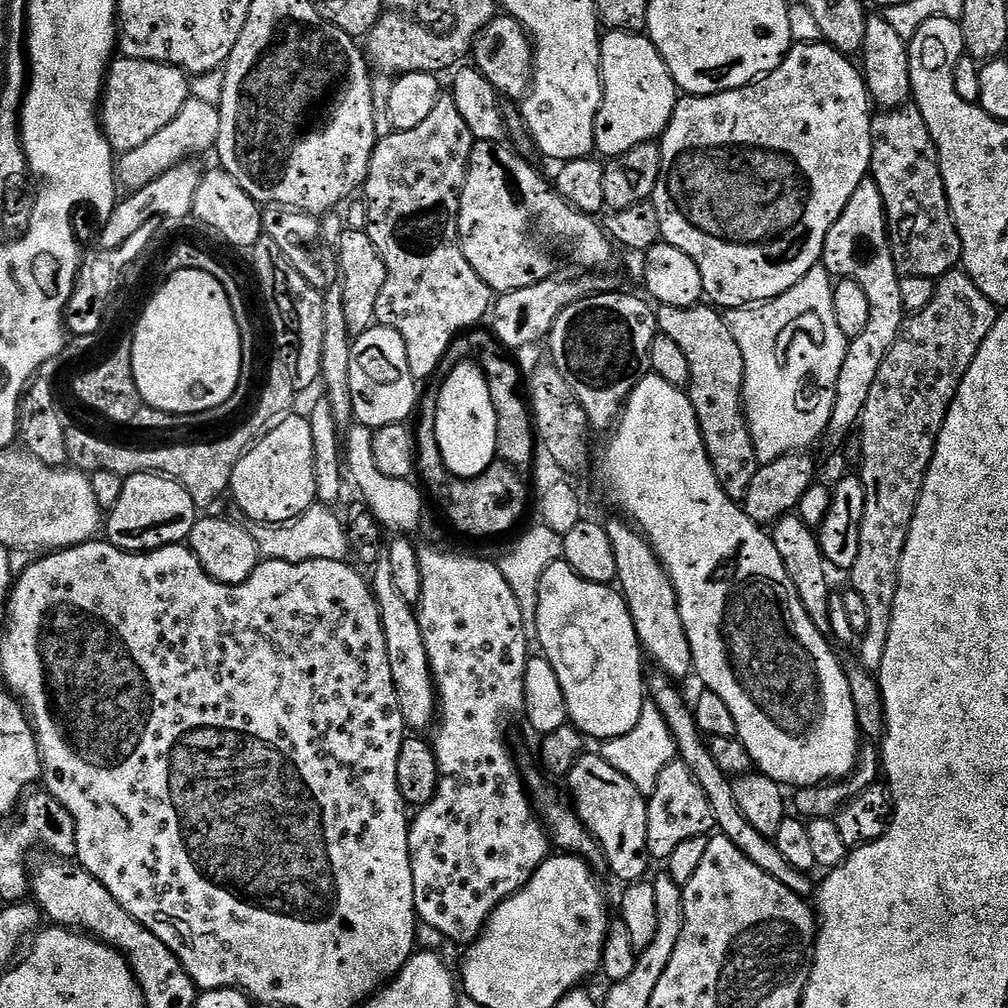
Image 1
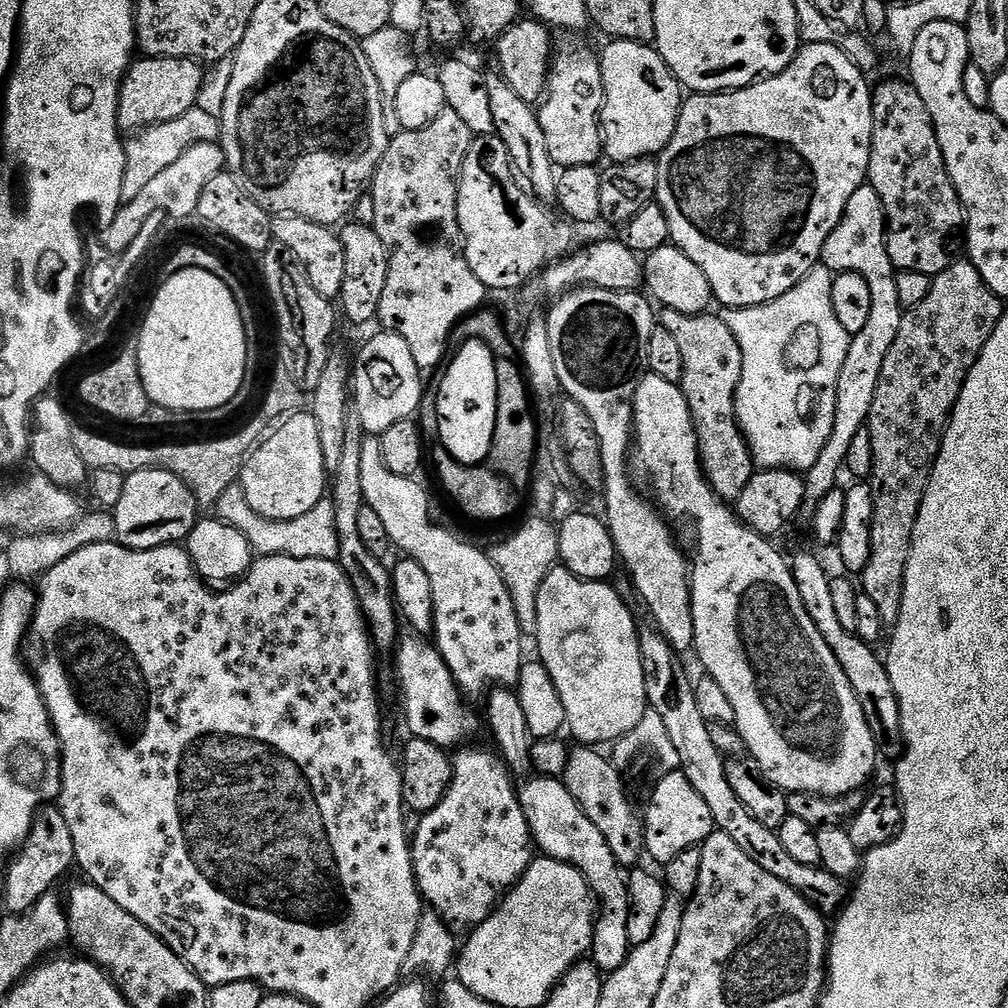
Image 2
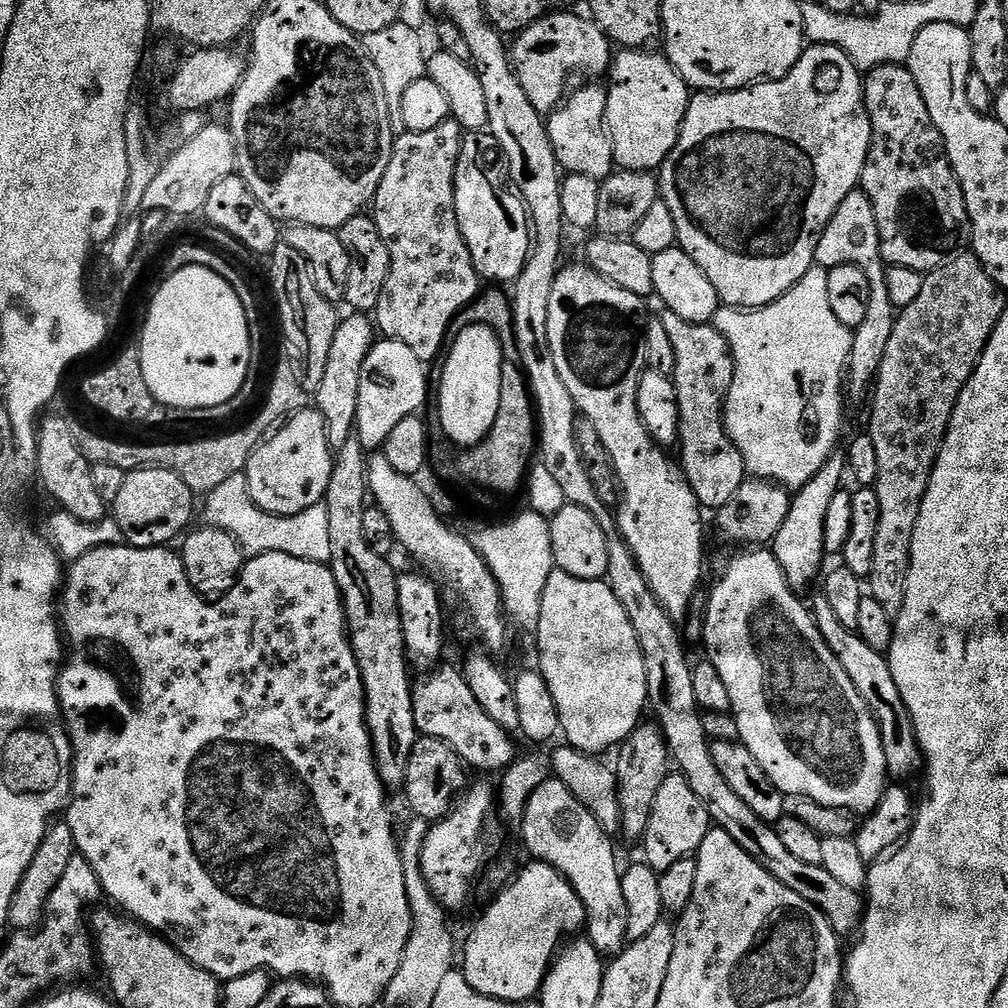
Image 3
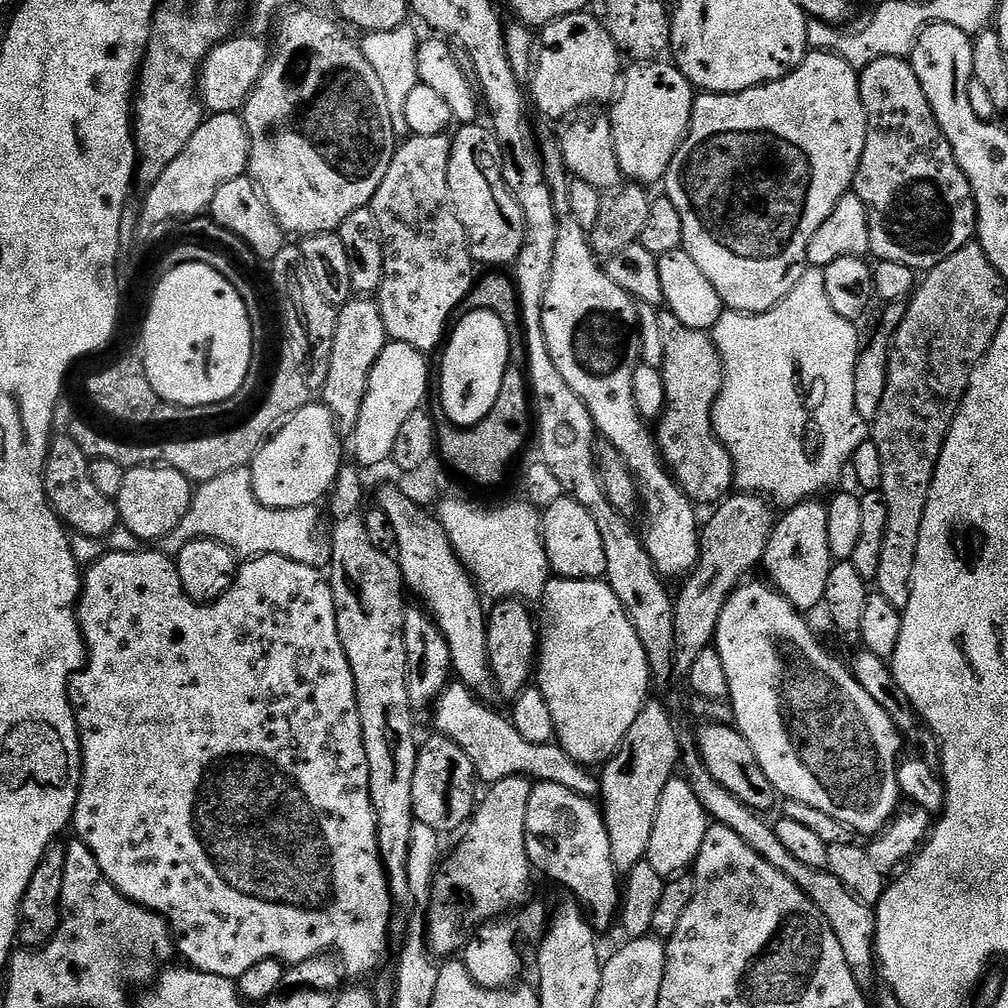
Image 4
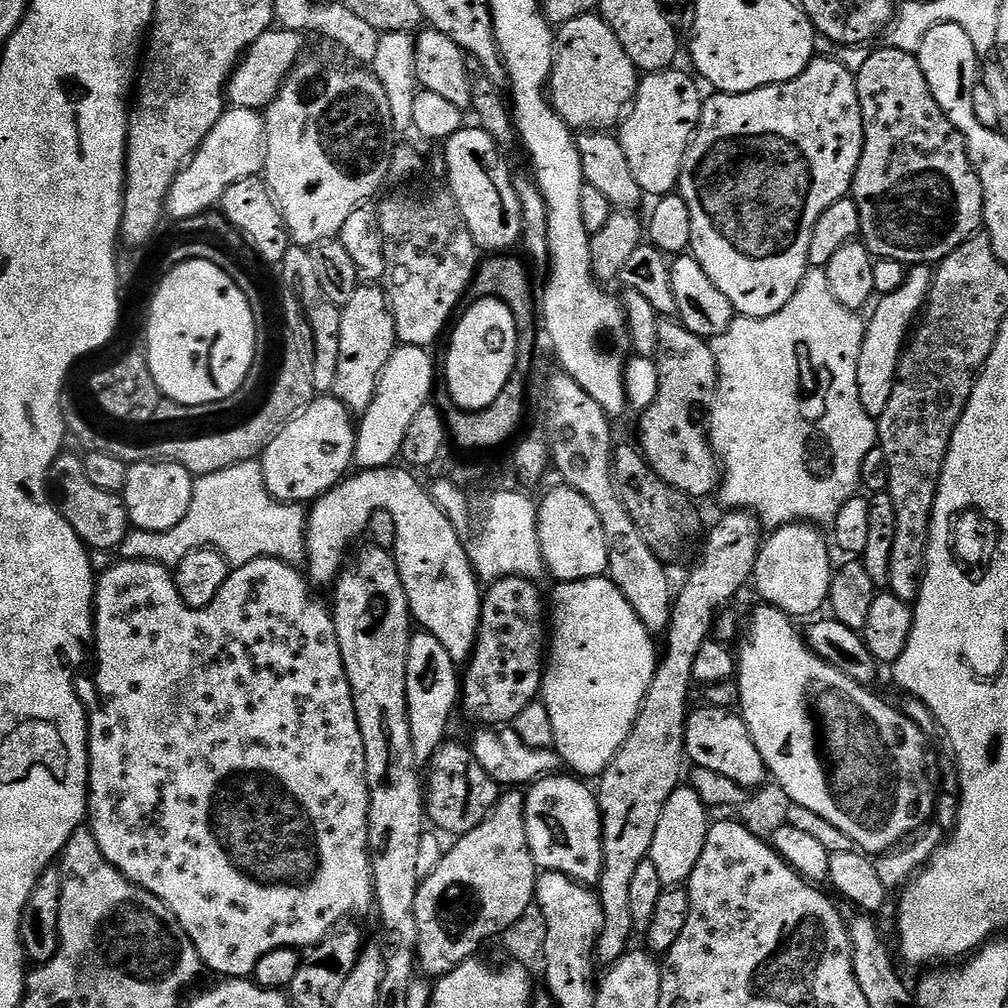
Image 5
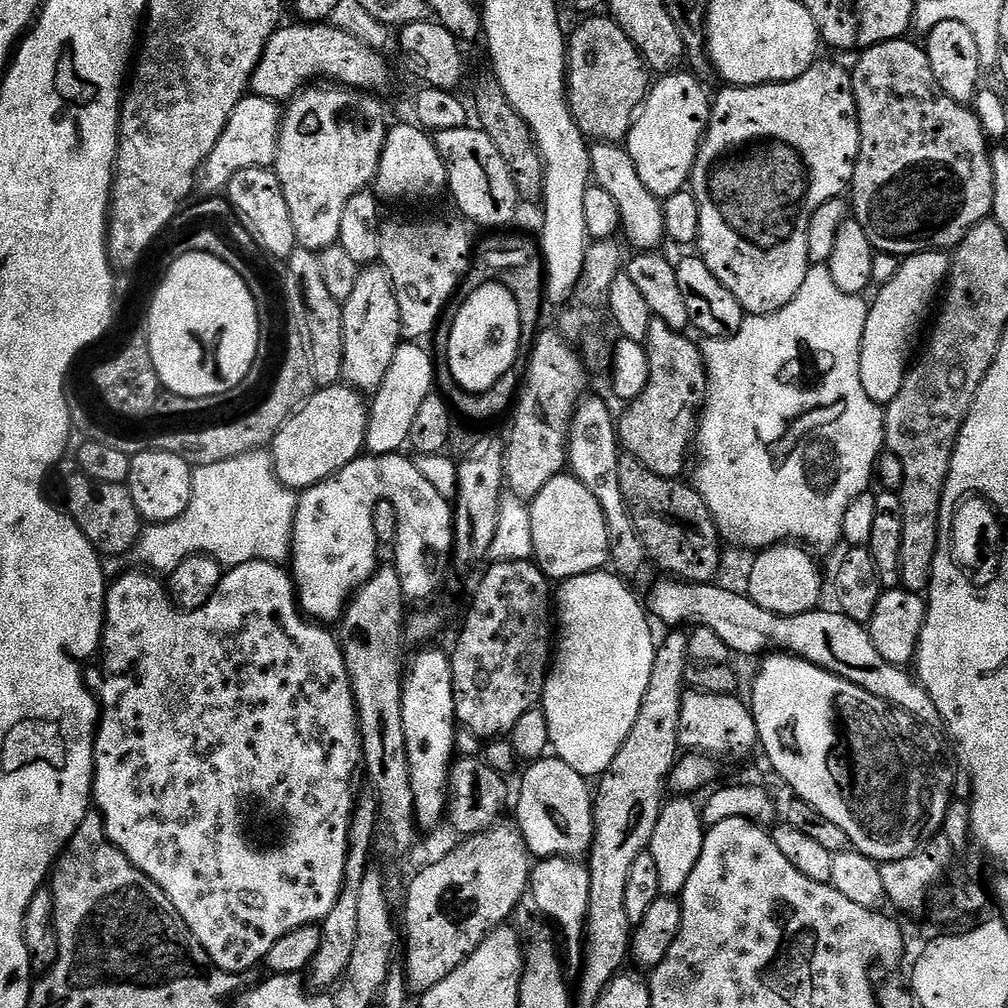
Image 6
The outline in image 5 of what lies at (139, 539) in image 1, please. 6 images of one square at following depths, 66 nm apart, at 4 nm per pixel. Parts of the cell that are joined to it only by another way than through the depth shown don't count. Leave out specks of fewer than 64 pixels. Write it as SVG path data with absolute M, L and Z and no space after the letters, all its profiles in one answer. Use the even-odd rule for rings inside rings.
M144 460L141 464L131 465L122 493L129 525L147 532L165 532L178 526L178 522L186 518L186 510L190 510L193 483L192 473L170 460Z

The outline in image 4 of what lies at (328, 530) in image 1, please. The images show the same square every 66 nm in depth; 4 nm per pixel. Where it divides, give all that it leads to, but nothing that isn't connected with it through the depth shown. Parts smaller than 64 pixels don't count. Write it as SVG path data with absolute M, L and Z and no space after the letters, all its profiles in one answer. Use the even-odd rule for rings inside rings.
M248 468L227 472L199 485L192 505L178 526L162 541L165 553L175 554L192 540L217 540L231 548L240 558L281 556L302 562L311 568L323 569L329 563L330 552L320 541L320 511L317 505L301 508L271 508L258 500L252 489L252 474Z

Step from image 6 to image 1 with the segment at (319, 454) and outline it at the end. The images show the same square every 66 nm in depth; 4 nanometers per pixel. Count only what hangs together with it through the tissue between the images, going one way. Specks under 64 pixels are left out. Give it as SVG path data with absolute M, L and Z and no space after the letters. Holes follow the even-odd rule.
M289 414L272 425L234 466L230 497L257 524L285 524L301 516L316 499L316 475L314 474L314 437L310 434L307 415Z

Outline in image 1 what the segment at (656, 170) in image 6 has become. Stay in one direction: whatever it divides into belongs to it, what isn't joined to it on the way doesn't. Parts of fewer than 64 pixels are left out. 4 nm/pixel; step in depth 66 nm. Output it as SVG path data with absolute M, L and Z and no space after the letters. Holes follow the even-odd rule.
M605 31L600 42L600 79L604 81L604 97L594 126L596 152L604 158L615 158L634 150L634 146L659 141L676 109L678 89L666 62L662 62L662 54L658 54L647 35Z

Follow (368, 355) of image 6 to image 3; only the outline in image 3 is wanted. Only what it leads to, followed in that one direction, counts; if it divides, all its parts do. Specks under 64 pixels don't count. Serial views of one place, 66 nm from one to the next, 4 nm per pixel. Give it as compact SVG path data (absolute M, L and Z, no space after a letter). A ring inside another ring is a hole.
M364 314L345 315L338 326L338 334L334 334L322 382L314 389L314 407L326 422L326 438L333 450L346 446L346 442L350 442L356 431L358 386L362 382L362 364L366 362L366 356L370 354L377 339L378 332L373 321Z

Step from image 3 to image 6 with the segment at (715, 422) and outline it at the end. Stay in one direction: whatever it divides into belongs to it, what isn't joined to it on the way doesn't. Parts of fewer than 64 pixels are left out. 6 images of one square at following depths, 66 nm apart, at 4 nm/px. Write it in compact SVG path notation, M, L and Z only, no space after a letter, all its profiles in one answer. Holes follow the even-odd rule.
M653 318L650 322L650 334L648 335L646 341L646 347L648 350L648 361L650 362L650 378L648 379L648 385L646 390L642 390L642 394L634 401L631 401L627 405L628 408L624 412L624 417L619 417L618 420L618 435L620 437L620 442L623 451L634 457L638 462L642 462L642 466L646 466L646 470L650 470L654 474L658 474L662 478L670 478L675 480L677 478L683 477L684 467L688 464L688 452L690 456L690 449L694 444L694 437L698 427L698 413L703 409L704 402L708 398L708 375L706 374L706 366L704 365L704 359L700 353L700 345L694 339L687 340L687 335L684 332L676 332L670 326L666 326L666 322Z

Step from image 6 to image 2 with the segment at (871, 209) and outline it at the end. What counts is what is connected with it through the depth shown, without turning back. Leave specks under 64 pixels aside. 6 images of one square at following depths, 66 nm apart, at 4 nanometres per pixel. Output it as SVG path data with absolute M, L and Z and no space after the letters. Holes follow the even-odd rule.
M907 79L875 85L867 183L882 198L888 253L897 270L933 277L956 263L962 252L964 207L946 170L930 110Z

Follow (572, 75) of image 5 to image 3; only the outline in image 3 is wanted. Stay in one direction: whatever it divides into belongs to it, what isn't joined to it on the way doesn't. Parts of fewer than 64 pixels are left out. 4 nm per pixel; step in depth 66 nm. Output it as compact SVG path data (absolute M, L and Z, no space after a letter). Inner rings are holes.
M572 12L545 14L528 28L521 28L516 41L511 41L510 57L512 69L516 71L522 90L526 90L534 110L541 114L553 111L565 99L567 76L577 72L584 78L600 78L611 69L614 45L608 35L587 15L575 16Z

